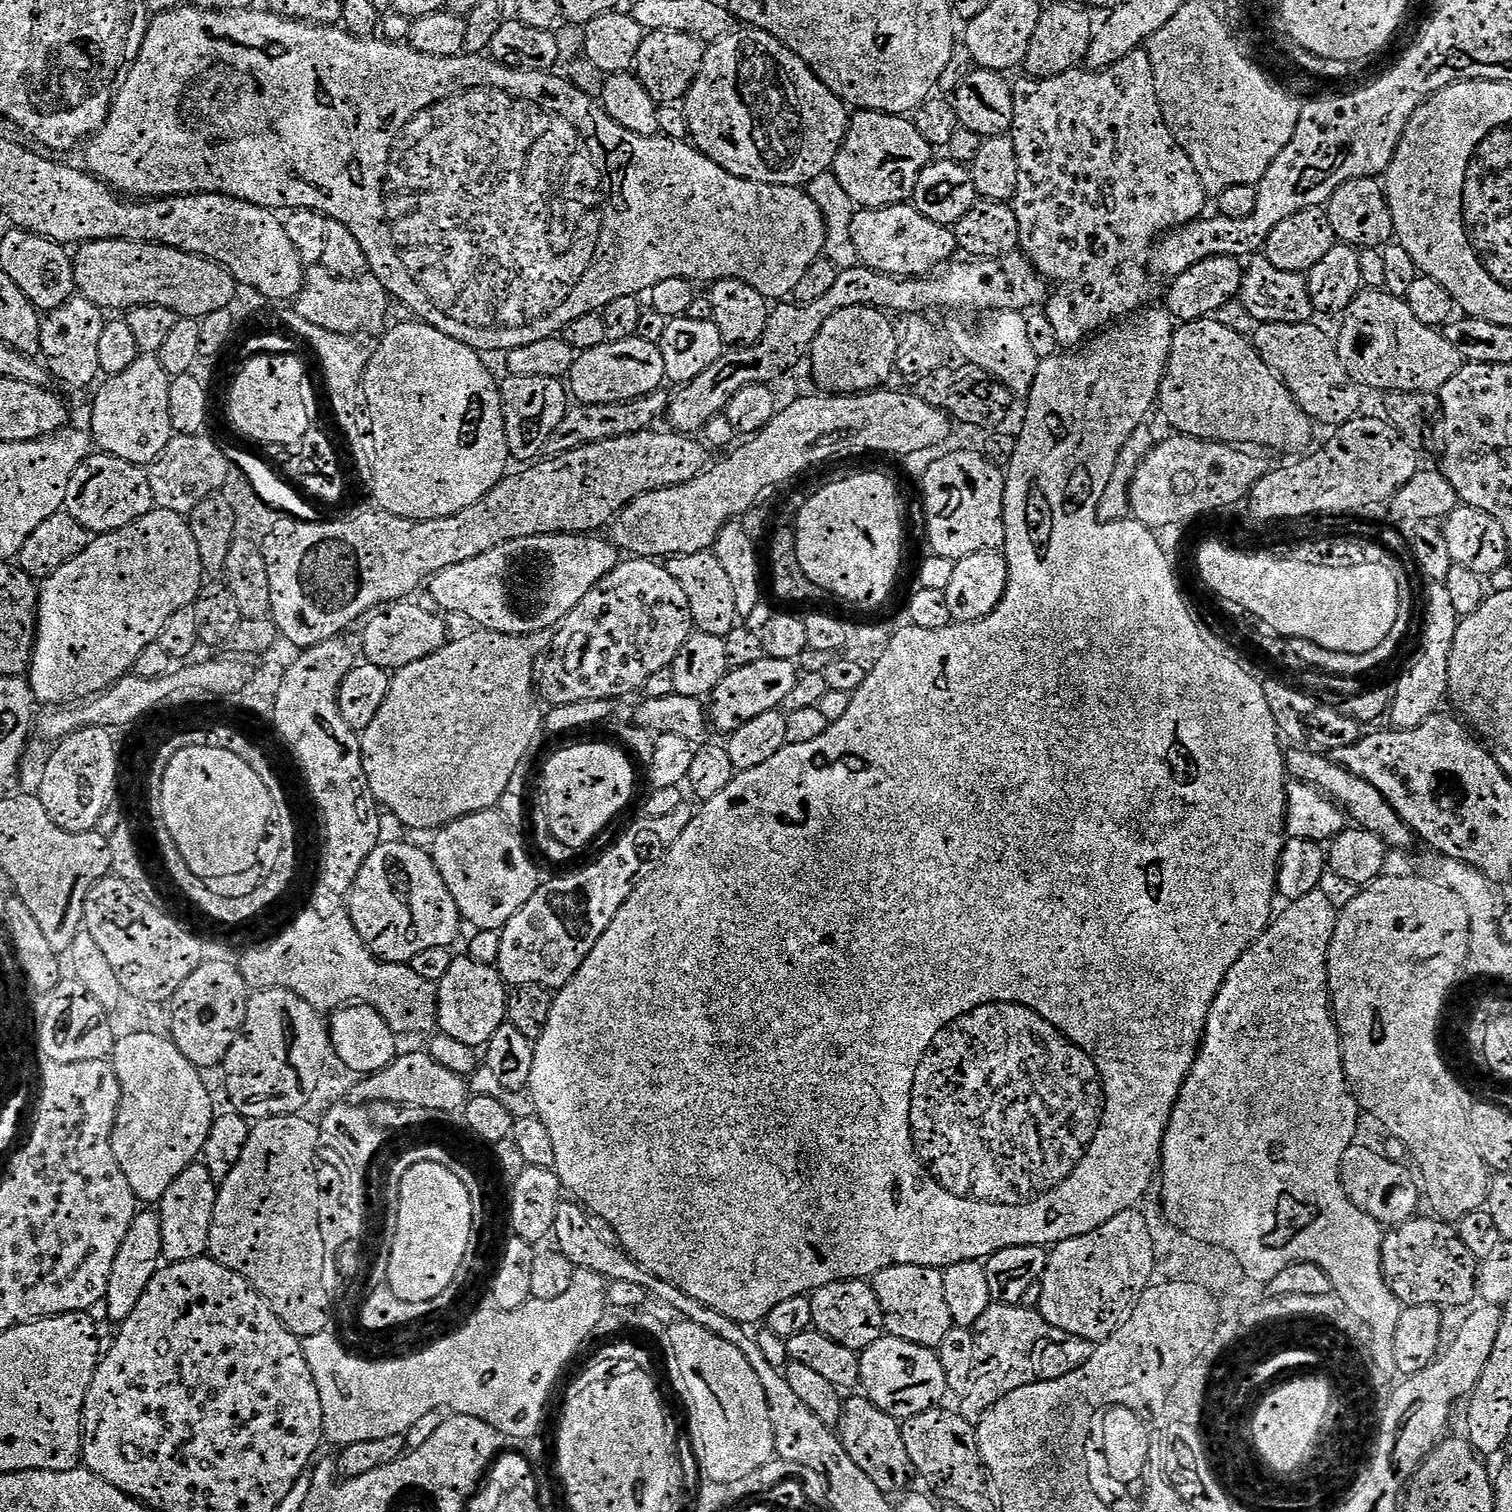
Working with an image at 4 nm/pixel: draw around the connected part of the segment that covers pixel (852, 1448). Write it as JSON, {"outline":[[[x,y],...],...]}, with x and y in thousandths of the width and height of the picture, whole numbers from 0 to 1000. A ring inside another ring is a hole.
{"outline":[[[571,923],[567,923],[559,928],[558,935],[556,938],[554,942],[554,949],[558,955],[560,962],[583,985],[585,988],[590,987],[597,987],[598,983],[601,981],[601,978],[604,976],[604,972],[602,967],[602,962],[599,962],[599,954],[597,951],[595,945],[596,940],[592,939],[589,935],[581,933]]]}

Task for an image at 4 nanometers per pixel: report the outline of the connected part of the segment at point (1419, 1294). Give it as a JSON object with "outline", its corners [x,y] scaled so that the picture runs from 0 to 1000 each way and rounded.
{"outline":[[[935,806],[929,810],[921,812],[919,814],[921,815],[919,817],[917,815],[913,821],[913,839],[915,841],[917,852],[929,865],[948,864],[957,866],[957,865],[966,865],[971,862],[973,863],[977,859],[977,835],[972,832],[970,824],[967,823],[964,815],[957,809],[949,806],[939,806]]]}

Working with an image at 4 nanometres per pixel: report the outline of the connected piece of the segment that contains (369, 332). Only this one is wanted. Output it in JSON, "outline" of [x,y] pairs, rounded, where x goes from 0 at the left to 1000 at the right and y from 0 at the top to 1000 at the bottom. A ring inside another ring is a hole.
{"outline":[[[210,175],[202,179],[201,189],[194,199],[194,204],[202,212],[216,219],[249,225],[256,218],[257,201],[258,196],[249,183],[240,181],[233,185],[226,185]]]}

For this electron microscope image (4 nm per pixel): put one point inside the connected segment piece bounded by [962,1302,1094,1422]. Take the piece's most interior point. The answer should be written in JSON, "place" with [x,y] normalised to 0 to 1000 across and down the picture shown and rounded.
{"place":[672,894]}

